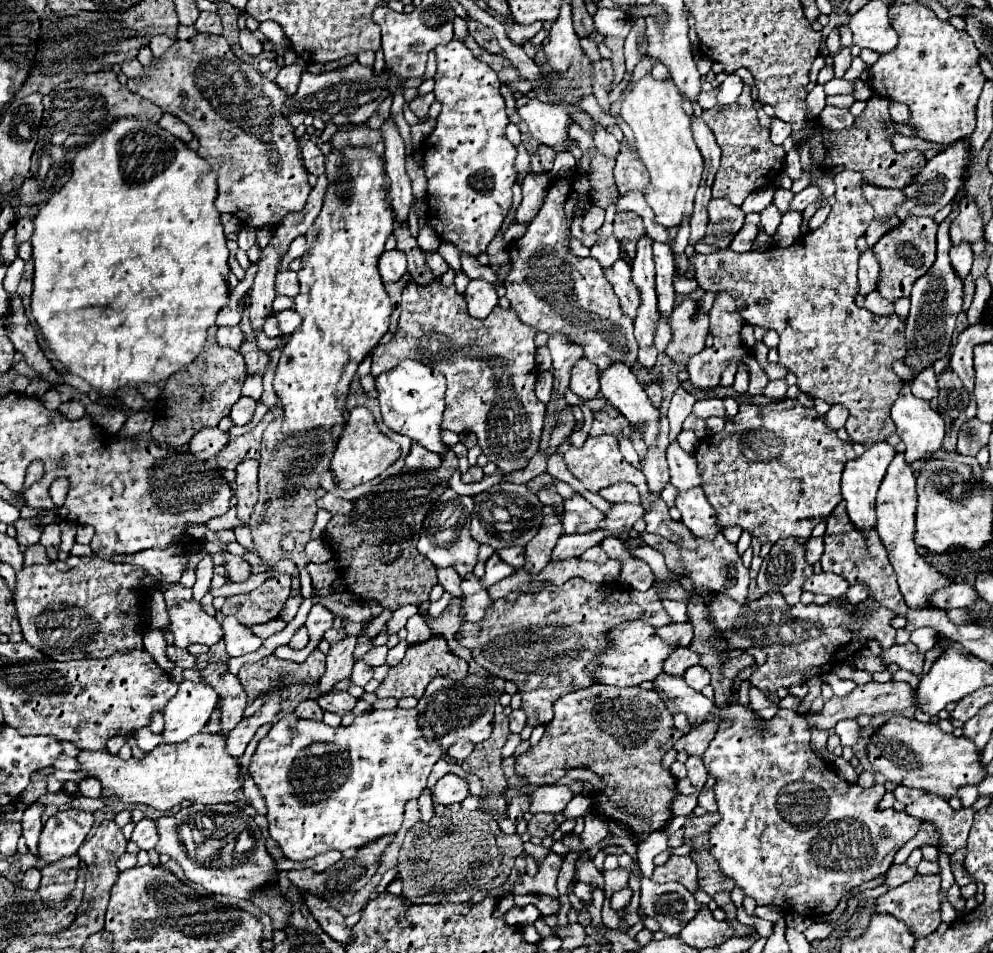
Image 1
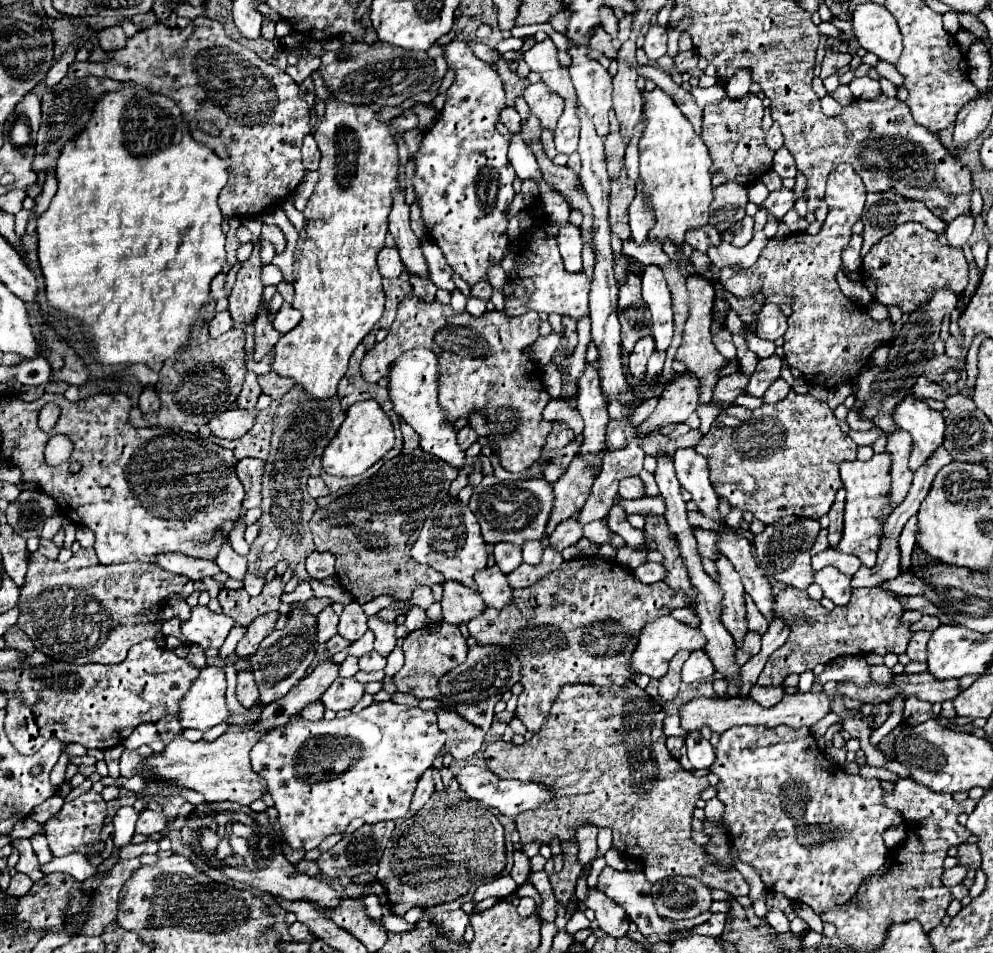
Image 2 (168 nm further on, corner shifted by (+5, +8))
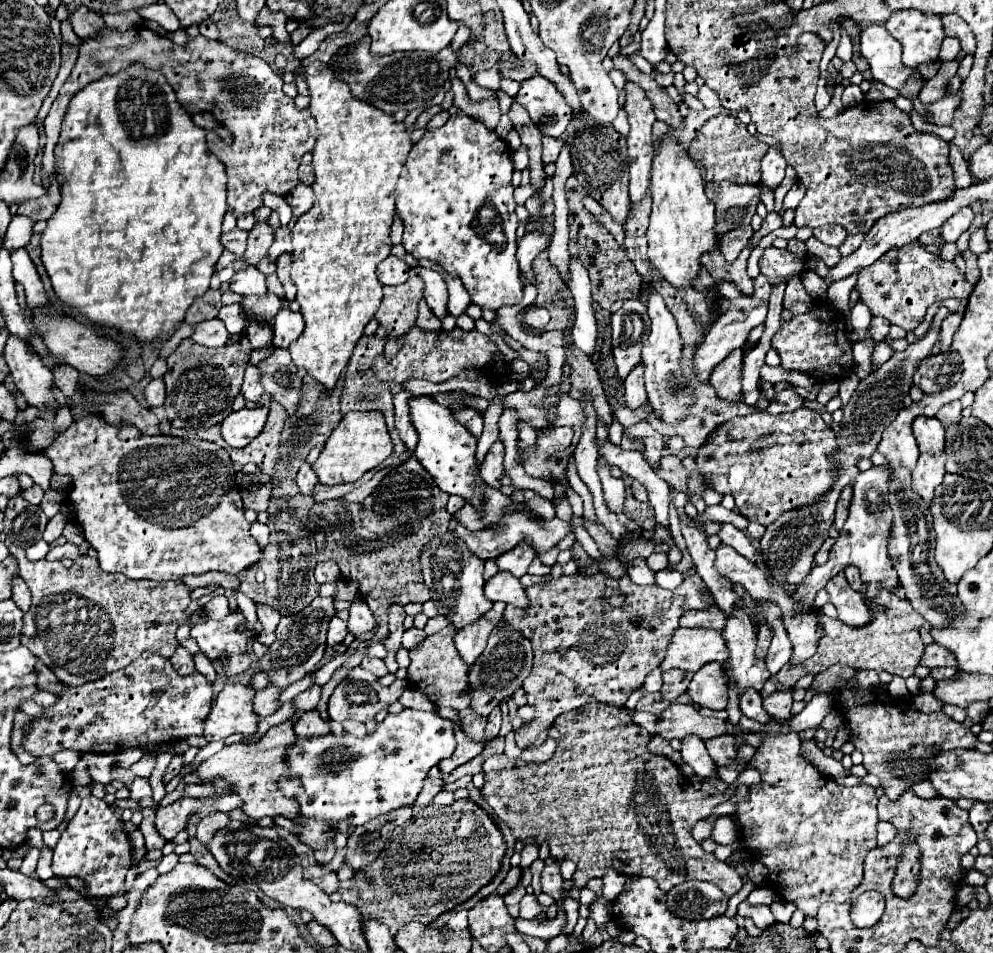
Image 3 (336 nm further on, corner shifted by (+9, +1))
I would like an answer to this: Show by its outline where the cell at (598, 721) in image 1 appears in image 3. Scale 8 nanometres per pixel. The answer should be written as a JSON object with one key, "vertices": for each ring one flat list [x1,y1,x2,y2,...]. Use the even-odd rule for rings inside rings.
{"vertices":[[594,701,578,711,568,711,554,721,562,739,548,761,526,763,508,759,504,753,488,757,484,761,486,785,482,797,518,841,524,845,548,843,552,859,562,859,562,855,566,855,566,859,574,861,578,865,572,877,576,887,584,887,590,877,602,877,604,869,612,867,620,875,652,877,662,891,670,891,670,887,686,879,702,879,714,883,732,897,742,889,742,878,734,867,718,861,692,839,692,827,696,821,712,815,712,809,726,801,736,789,704,797,700,789,694,789,690,779,686,781,676,763,668,757,658,757,648,749,652,737,642,725,632,721,632,713,634,711,626,707,610,707,608,703]]}

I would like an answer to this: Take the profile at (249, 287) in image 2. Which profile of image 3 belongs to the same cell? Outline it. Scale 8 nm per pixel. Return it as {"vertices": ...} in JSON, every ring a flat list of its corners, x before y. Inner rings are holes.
{"vertices":[[256,223,248,235,248,247,244,251,244,263,258,265,266,257,272,241,274,241,274,231,270,229,270,225,268,223]]}

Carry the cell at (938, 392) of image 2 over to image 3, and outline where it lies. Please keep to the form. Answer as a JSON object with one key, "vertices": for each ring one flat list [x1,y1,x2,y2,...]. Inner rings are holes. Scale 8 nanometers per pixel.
{"vertices":[[954,401,954,403,946,403,938,413,936,413,936,417,942,421,942,425,944,427,948,427,948,425,952,425,952,423,958,423,960,421,960,411,962,411,962,405,960,405,960,401]]}

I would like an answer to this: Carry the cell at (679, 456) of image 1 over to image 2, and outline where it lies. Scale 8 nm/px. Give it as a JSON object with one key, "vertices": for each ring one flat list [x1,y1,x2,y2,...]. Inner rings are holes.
{"vertices":[[684,448,674,454,674,468,680,480,680,486,692,494,692,500,698,504,700,512,706,518,722,522,724,518,718,512,720,498,716,496,708,480,708,462,704,456,698,456,694,448]]}

